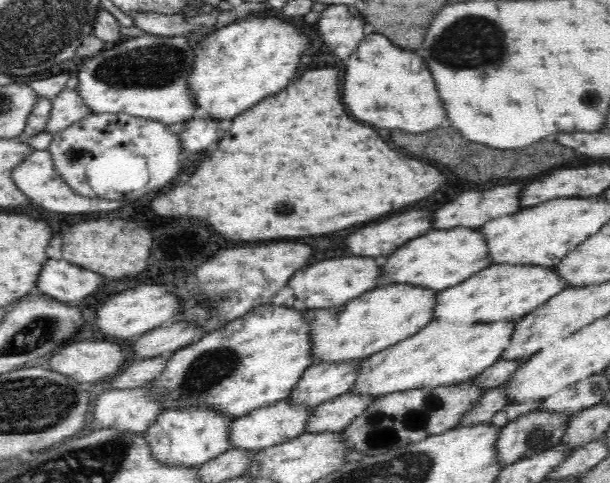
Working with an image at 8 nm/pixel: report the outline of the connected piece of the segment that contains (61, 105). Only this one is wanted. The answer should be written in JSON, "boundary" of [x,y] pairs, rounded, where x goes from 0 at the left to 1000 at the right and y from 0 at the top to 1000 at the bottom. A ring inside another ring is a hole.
{"boundary":[[[108,182],[93,195],[87,209],[85,244],[79,273],[97,275],[115,265],[123,253],[148,240],[152,224],[143,215],[131,186]]]}

